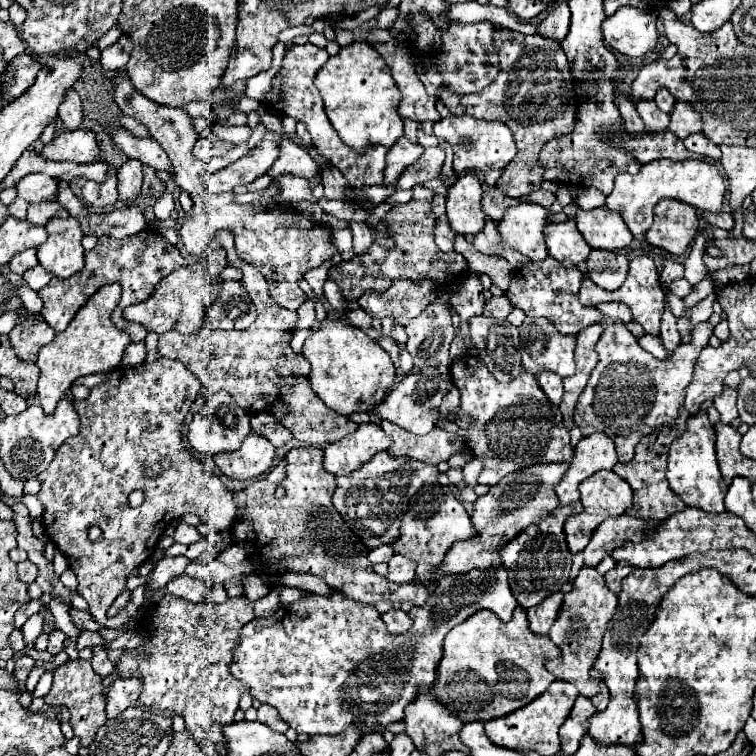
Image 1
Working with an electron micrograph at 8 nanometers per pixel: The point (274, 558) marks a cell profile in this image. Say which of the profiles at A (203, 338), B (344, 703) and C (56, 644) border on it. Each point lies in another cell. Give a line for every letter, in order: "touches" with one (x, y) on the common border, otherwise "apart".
A: touches (313, 446)
B: touches (353, 598)
C: apart

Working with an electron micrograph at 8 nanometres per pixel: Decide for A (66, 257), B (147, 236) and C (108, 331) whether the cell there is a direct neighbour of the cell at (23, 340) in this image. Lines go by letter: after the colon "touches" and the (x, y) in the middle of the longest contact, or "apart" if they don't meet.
A: apart
B: touches (48, 324)
C: touches (43, 346)

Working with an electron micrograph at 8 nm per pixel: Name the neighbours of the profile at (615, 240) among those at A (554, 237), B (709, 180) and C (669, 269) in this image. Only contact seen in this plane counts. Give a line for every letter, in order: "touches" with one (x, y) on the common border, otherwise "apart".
A: touches (582, 235)
B: touches (621, 219)
C: apart

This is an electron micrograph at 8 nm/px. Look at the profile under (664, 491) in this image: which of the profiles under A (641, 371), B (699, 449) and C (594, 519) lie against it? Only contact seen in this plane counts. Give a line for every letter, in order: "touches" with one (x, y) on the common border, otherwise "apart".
A: touches (635, 448)
B: touches (667, 480)
C: touches (629, 485)

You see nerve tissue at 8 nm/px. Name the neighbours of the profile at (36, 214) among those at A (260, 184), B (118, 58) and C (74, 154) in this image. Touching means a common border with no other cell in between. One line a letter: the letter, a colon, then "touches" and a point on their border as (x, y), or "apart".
A: apart
B: apart
C: apart

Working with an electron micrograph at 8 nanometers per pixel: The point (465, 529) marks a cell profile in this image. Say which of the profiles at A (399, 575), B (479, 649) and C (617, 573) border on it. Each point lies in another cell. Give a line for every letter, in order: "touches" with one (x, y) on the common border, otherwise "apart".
A: touches (411, 559)
B: apart
C: apart

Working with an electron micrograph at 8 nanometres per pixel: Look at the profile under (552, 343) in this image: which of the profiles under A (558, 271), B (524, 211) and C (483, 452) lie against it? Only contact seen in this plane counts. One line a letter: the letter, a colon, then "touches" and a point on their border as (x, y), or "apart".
A: touches (553, 325)
B: apart
C: touches (530, 373)

